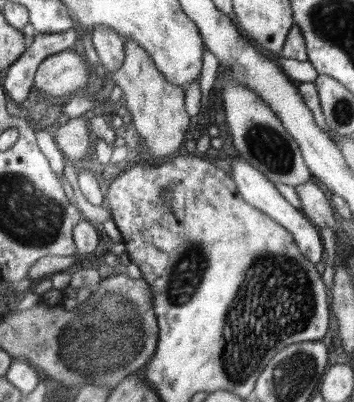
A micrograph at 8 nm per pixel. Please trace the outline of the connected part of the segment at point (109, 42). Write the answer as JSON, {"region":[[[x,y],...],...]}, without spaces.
{"region":[[[104,25],[96,26],[90,33],[100,63],[108,72],[116,72],[124,62],[125,37],[120,36],[118,32]]]}

